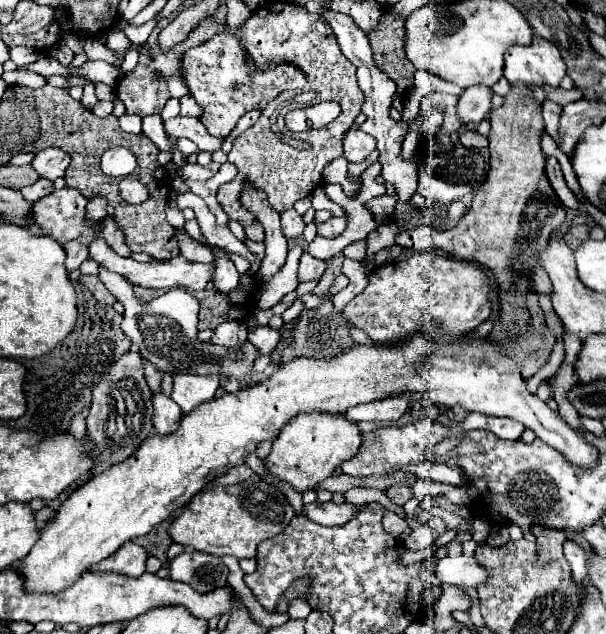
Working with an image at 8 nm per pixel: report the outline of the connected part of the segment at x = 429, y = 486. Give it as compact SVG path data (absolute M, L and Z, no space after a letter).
M418 479L416 483L410 485L412 489L412 497L416 497L418 501L428 497L428 495L442 495L446 489L450 489L452 485L444 485L444 483L438 483L438 481L432 481L432 479Z

